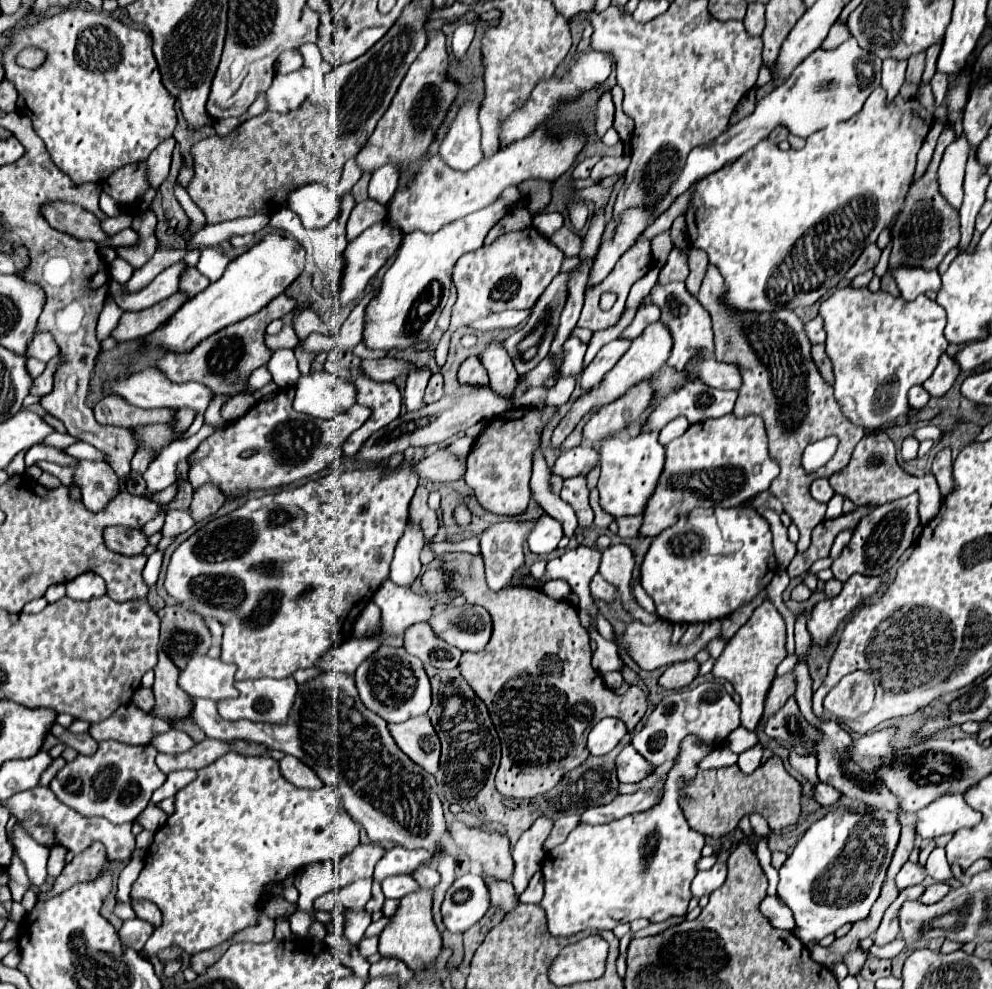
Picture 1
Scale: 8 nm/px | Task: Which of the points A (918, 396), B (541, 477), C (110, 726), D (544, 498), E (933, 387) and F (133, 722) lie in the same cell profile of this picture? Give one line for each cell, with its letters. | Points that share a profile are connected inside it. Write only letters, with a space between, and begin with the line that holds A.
A
B D
C F
E

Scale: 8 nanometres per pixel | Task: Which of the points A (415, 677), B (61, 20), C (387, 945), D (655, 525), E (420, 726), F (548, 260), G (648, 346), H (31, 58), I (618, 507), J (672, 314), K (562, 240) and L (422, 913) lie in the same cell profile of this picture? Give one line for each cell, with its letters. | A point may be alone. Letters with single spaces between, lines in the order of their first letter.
A
B
C L
D
E
F
G
H
I
J
K

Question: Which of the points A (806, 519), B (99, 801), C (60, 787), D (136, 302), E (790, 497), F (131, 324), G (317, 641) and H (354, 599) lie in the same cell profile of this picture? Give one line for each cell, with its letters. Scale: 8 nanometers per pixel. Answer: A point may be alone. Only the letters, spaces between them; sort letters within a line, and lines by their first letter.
A E
B C
D
F
G H

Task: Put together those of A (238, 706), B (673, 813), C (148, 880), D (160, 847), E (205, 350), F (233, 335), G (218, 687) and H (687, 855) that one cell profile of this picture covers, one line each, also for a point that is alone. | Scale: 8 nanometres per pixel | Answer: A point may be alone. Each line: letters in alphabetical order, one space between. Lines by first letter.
A
B H
C D
E F
G

